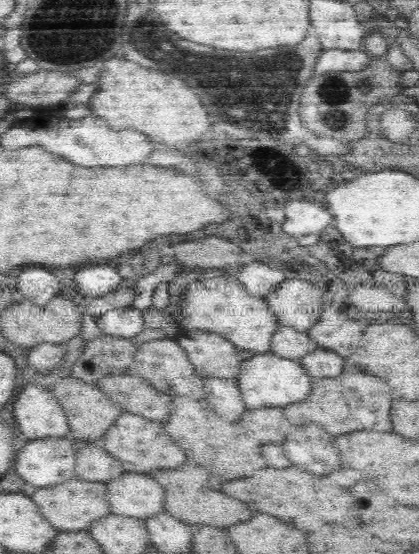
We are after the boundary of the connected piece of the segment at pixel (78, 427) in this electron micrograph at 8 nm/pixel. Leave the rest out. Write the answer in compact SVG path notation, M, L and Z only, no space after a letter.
M65 376L62 380L55 382L53 392L65 411L70 428L69 437L73 440L97 444L114 420L125 411L112 400L108 393L103 392L95 384L83 382L71 376Z

